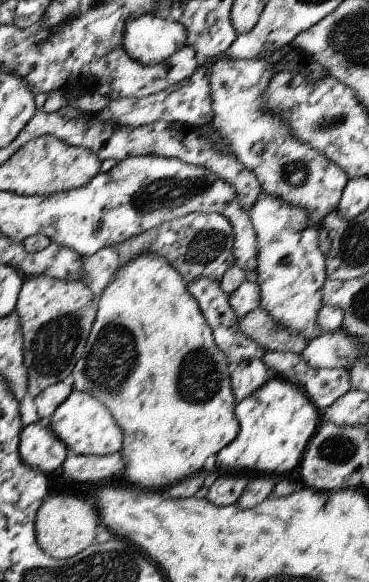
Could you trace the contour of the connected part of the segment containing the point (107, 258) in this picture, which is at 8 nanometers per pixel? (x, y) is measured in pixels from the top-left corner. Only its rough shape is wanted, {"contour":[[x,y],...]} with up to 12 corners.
{"contour":[[112,246],[83,257],[85,277],[98,304],[121,267]]}

